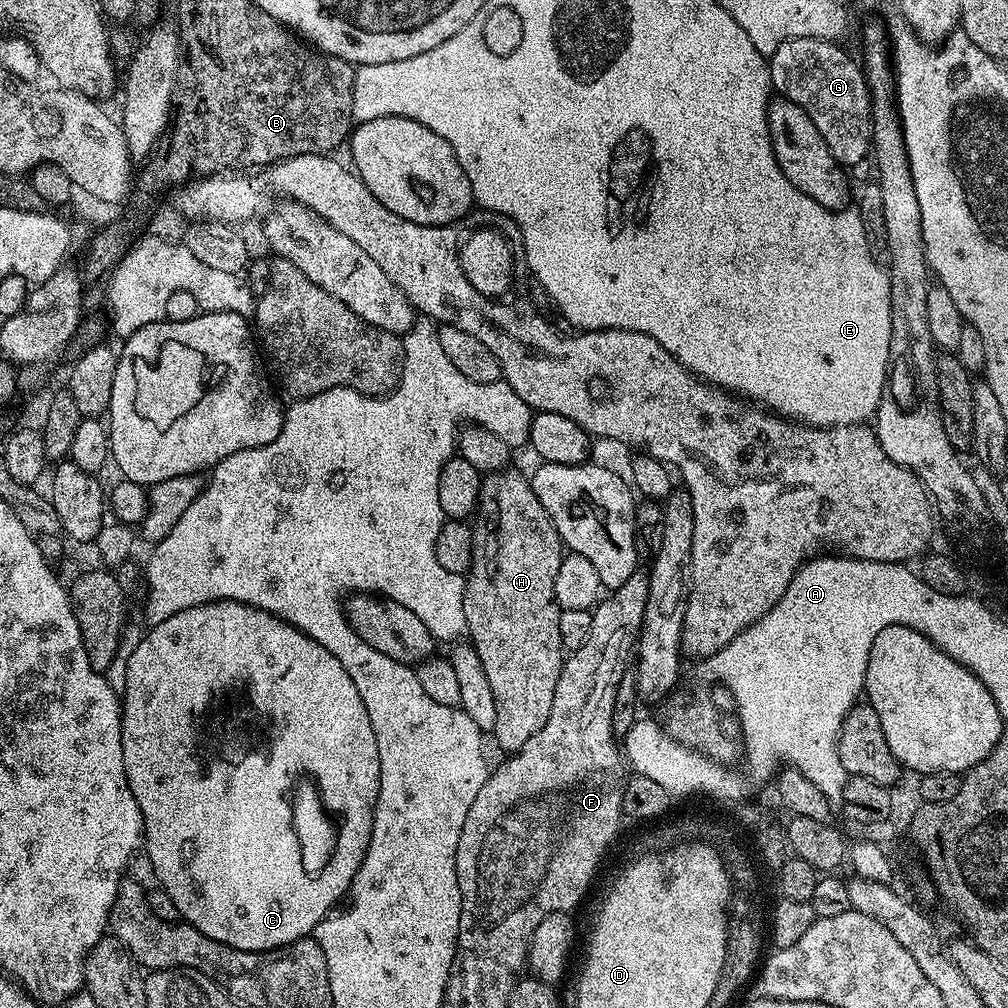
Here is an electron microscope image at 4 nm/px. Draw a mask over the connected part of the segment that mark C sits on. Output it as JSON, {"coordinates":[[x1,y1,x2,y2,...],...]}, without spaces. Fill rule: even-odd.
{"coordinates":[[218,600,214,604,203,604,202,606,194,606,190,610,182,610,178,614,174,614,170,618,166,618,166,622,161,624,153,624,147,629,146,635,141,639,139,644,136,644,135,650,127,660,126,668,126,686,122,693,121,703,121,726,120,733,122,734,122,750,123,750,123,764,126,766,126,774,128,775,128,785,130,786,130,792,134,795,134,800,139,806,140,813,143,816,144,822,144,851,146,850,150,864,156,875,160,876,158,880,159,887,164,889,165,892,170,894,170,898,174,898,174,906,178,906,181,917,192,927,199,930,202,934,206,934,206,938,214,938,218,942,222,942,226,946,231,948,237,948,238,950,246,950,247,952,269,952,275,948,286,948,288,945,294,943,296,940,302,940,311,937,316,931,318,922,322,922,324,917,329,915,332,903,339,898,340,895,347,893,351,889,354,878,358,874,358,870,362,866,363,859,366,858,367,846,371,841,371,824,374,818,375,810,373,806,376,803,379,792,379,756,378,745,375,742,374,730,371,729,370,717,366,712,366,705,362,702,362,698,358,694,358,686,354,686,354,680,350,678,350,668,348,664,338,662,338,658,334,658,334,654,330,654,330,650,326,650,326,646,322,646,318,642,314,642,314,638,310,638,306,634,302,634,302,630,298,630,293,624,288,624,284,620,279,620,276,616,270,612,263,612,260,608,255,608,249,604,239,604,233,600],[226,674,232,674,232,680,226,680],[245,684,246,692,240,694,240,687],[252,698,274,698,274,700,282,700,284,704,284,718,286,718,286,728,284,728,284,744,288,744,286,752,276,752,274,756,270,758,254,758,254,768,242,768,242,766,236,766,236,764,244,764,244,760,248,760,248,756,260,756,260,752,268,752,268,748,272,748,272,728,276,728,276,724,272,724,272,712,260,712,260,704,256,704,256,700],[214,768,234,768,234,774,230,774,230,780,228,780,228,774,222,774,222,784,206,784,210,782,212,776,216,776,214,772,220,772,220,770,214,770],[308,777,313,782,320,792,321,802,327,808,329,813,334,814,335,819,338,821,338,827,336,828,336,845,332,852,332,856,329,858,329,862,322,871,319,873,318,878,313,878,309,875,309,872,305,868,305,857,302,855,302,844,296,837,292,840,292,848,284,848,284,796,292,799,293,787,297,783,298,778]]}

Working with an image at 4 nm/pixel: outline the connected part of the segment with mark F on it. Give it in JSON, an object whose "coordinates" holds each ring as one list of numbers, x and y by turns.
{"coordinates":[[638,570,622,586,611,589,591,609,592,621,590,622,590,638,578,646,578,650,571,653,565,659,558,686,554,690,556,706,553,708,552,718,549,720,548,727,543,732,534,734,526,746,522,746,516,752,511,753,504,761,489,774,483,777,482,783,477,790,477,797,467,811,466,822,463,823,462,834,459,835,457,850,457,882,460,891,460,921,458,928,500,928,500,934,506,934,506,948,522,948,524,942,531,942,534,938,534,930,538,930,538,922,546,918,552,912,567,912,568,905,580,896,583,891,588,891,585,884,594,884,596,877,596,867,602,864,606,853,613,847,614,841,621,835,620,818,625,815,623,810,623,794,626,781,626,760,622,755,621,745,618,743,618,736,612,733,612,721,614,721,614,702,616,687,623,676,625,669,629,667,628,651,634,648,634,637,643,622,643,612,646,610,648,594,647,575]]}

